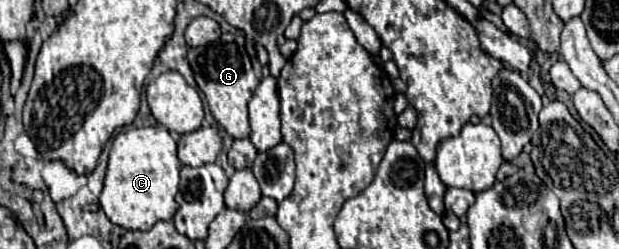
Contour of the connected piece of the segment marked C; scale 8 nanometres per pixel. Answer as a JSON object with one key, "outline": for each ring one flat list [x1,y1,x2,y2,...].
{"outline":[[145,126,145,128,129,128,119,132,111,144,105,188,99,198,107,218,125,230,143,230,143,232,151,230,161,220,171,220,179,208,179,204,175,202,175,194,179,190,179,170,181,162,177,158,177,144,167,132,167,128]]}

